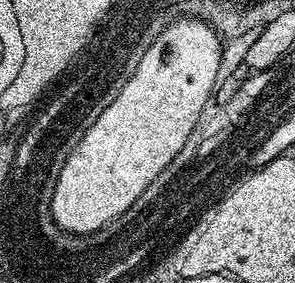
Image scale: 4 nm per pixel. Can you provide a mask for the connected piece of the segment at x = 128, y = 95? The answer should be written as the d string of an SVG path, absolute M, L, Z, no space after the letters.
M178 17L165 28L164 34L155 38L154 44L143 53L143 59L139 62L138 69L135 70L135 73L131 73L130 79L123 85L123 89L119 95L111 101L111 105L107 105L98 119L90 125L84 133L82 140L79 141L78 147L67 157L62 172L59 173L53 195L52 219L54 224L56 224L62 232L68 233L68 231L70 231L68 234L73 237L86 237L93 232L101 231L110 224L118 222L118 219L124 211L127 210L137 198L144 196L149 188L154 186L157 180L161 178L163 169L166 169L167 166L172 163L172 159L183 149L184 143L191 137L191 133L196 128L204 106L207 105L208 99L211 98L214 88L217 87L219 83L217 74L221 71L221 39L216 34L218 34L218 32L210 27L203 18Z

